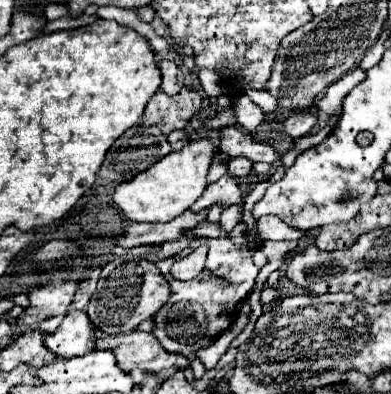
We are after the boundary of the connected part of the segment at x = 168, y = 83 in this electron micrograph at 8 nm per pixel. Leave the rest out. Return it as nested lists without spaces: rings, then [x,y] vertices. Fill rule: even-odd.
[[[161,60],[157,66],[159,66],[161,78],[163,78],[159,90],[169,96],[179,94],[179,90],[185,86],[185,76],[183,76],[181,68],[173,60]]]

